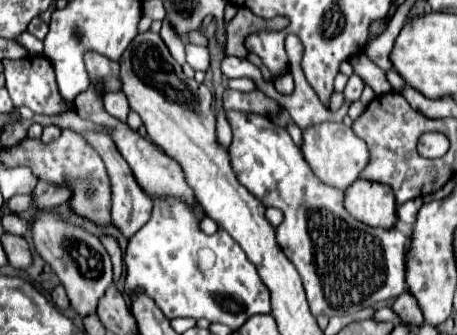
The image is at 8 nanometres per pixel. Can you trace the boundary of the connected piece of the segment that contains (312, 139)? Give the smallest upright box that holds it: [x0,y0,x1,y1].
[300,121,368,191]

